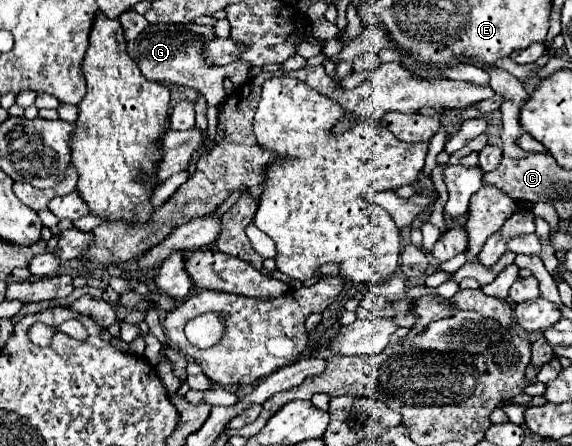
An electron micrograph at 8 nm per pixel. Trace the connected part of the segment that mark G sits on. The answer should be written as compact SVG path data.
M189 23L189 25L149 25L139 39L127 43L127 51L137 61L141 73L145 77L149 77L151 81L191 87L191 89L199 91L201 95L205 95L207 103L217 107L227 95L225 89L223 89L223 81L229 78L232 83L235 83L235 87L239 87L249 77L248 72L252 66L244 60L228 65L209 65L205 61L203 49L215 37L217 35L215 35L213 25L197 25L197 23Z

